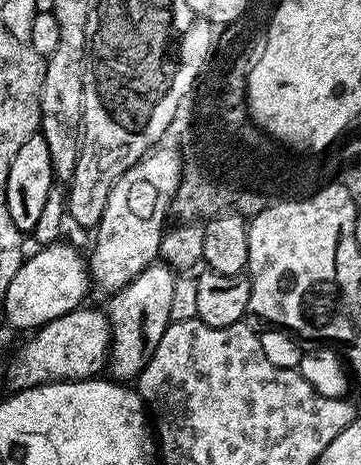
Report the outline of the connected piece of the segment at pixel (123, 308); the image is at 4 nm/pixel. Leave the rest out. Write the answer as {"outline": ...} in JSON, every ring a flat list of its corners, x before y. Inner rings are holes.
{"outline":[[156,261,144,269,127,287,109,296,108,318,110,321,110,358,108,371,113,380,129,382,135,380,149,359,149,352,160,345,164,329,171,323,173,287,176,272,165,262]]}

